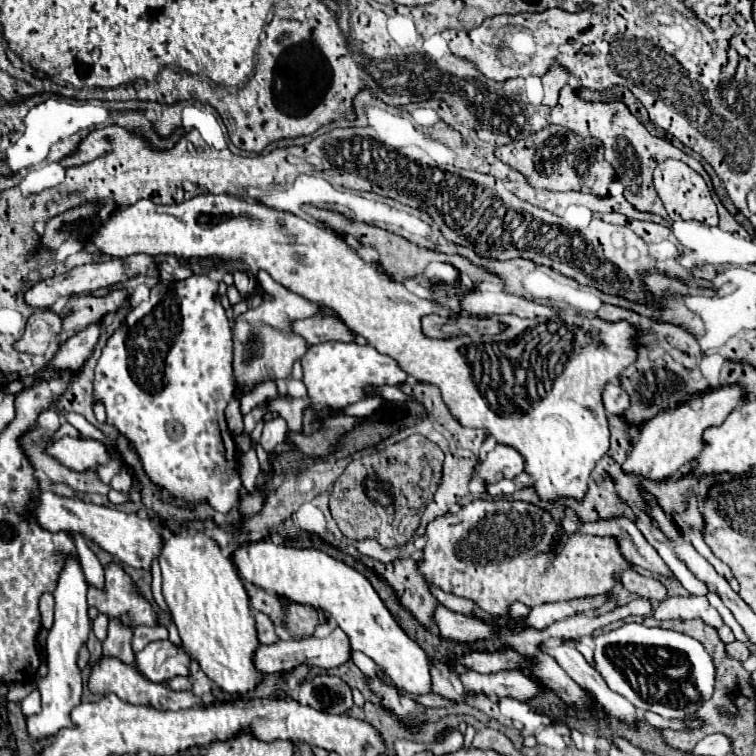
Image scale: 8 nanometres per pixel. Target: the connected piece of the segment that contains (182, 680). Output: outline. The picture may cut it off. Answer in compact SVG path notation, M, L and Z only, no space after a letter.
M177 675L173 679L167 681L167 685L173 689L173 691L191 691L191 679L189 677L183 677L183 675Z

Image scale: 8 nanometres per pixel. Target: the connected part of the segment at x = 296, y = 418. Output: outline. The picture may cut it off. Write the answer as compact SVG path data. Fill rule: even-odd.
M275 397L273 401L259 403L257 407L279 413L281 417L285 417L289 429L301 433L301 417L303 417L303 409L309 407L309 399L291 399L291 401L285 401L285 399Z

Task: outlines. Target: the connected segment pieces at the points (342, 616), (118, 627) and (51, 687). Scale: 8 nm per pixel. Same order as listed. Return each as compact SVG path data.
M267 539L237 547L233 551L233 563L245 581L265 589L267 593L323 609L327 617L349 635L353 649L371 657L397 687L409 693L431 691L427 653L403 633L371 583L353 567L319 549L285 547Z
M121 619L109 621L109 637L103 643L103 653L119 657L127 665L135 663L135 653L131 649L131 637L133 637L133 625L123 623Z
M65 555L63 569L59 573L57 589L53 591L55 595L55 621L53 627L47 635L47 663L49 663L49 673L47 677L37 681L37 689L41 691L41 701L43 709L39 715L27 717L27 733L37 741L55 735L59 729L73 725L69 719L69 713L73 705L81 701L81 673L77 669L77 653L79 647L87 641L89 637L89 617L87 617L87 581L81 569L81 563L73 555Z

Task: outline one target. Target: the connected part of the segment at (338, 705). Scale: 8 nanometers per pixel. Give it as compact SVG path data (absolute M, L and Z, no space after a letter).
M317 675L307 679L299 691L299 703L325 713L345 713L353 707L351 689L339 677Z

